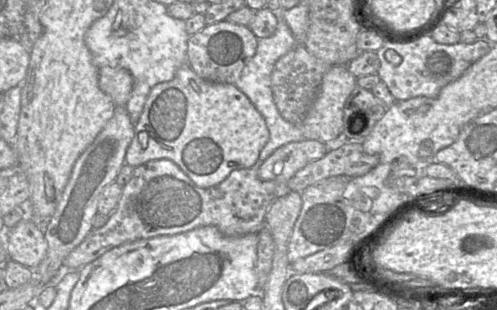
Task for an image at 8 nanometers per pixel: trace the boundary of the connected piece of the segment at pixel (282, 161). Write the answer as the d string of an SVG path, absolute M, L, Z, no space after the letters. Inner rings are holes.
M304 139L288 143L269 156L258 168L258 177L263 181L285 182L291 179L308 163L319 160L328 152L325 143Z

